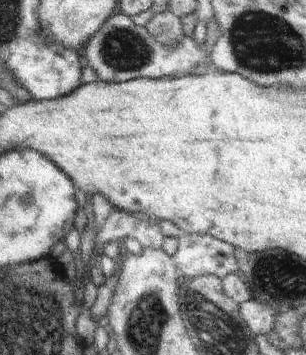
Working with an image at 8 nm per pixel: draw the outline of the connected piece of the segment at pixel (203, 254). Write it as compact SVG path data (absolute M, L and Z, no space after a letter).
M184 233L172 258L183 278L215 274L220 280L238 268L234 247L210 235Z

